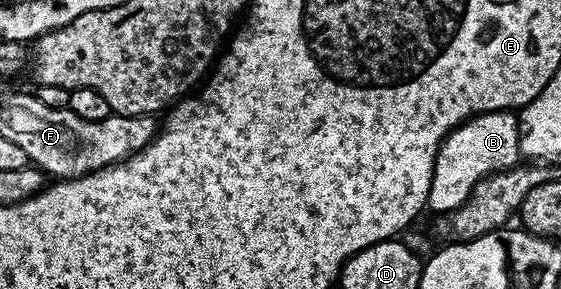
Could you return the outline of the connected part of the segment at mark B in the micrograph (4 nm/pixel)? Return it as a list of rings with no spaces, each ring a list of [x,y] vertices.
[[[484,111],[481,115],[473,115],[460,127],[454,127],[443,140],[437,153],[437,161],[433,169],[433,181],[429,185],[427,207],[435,213],[446,213],[457,209],[473,193],[475,186],[495,171],[505,171],[508,167],[520,162],[519,153],[519,117],[515,111]]]

